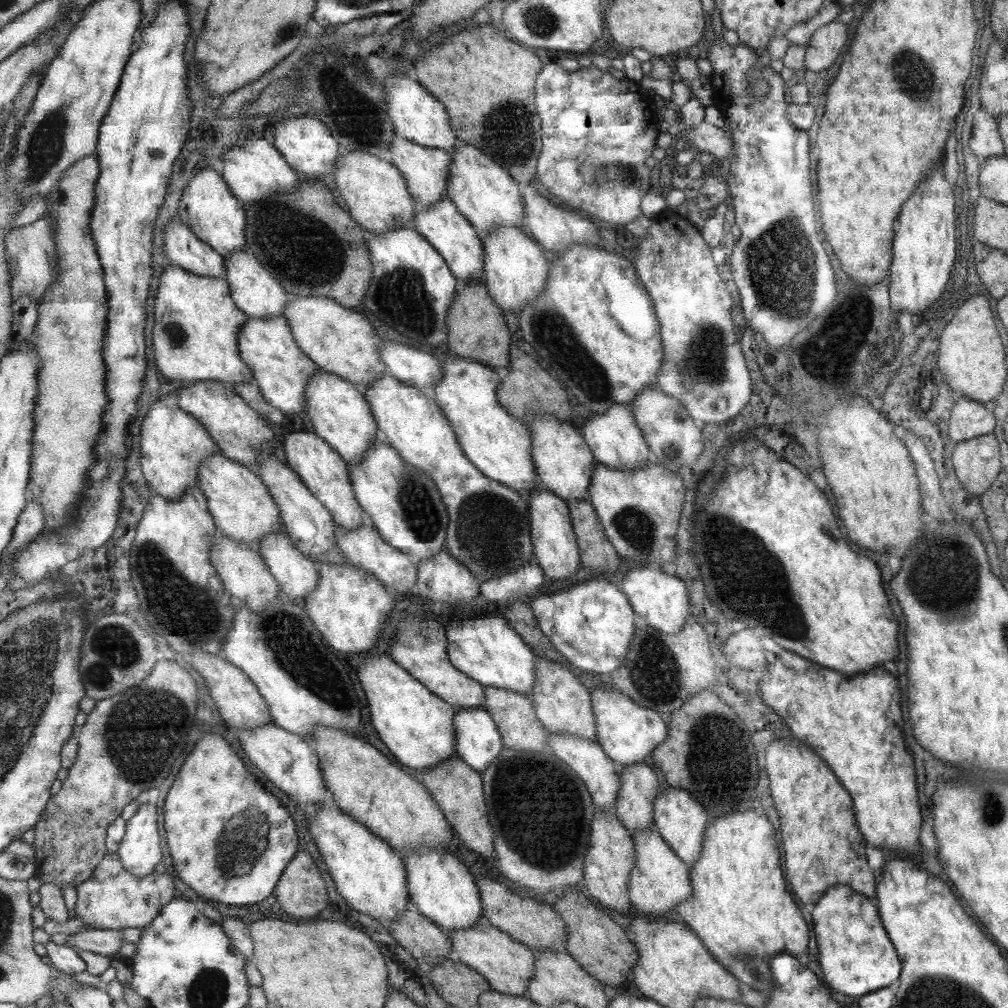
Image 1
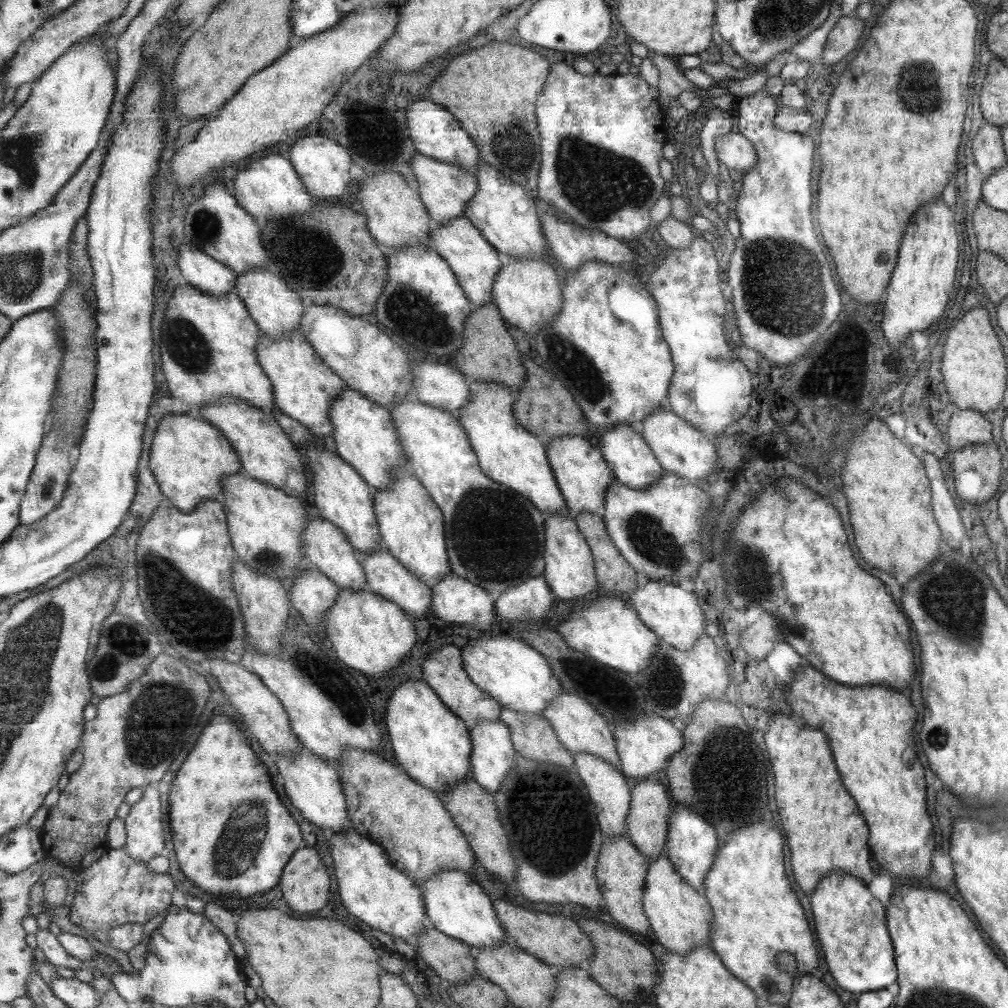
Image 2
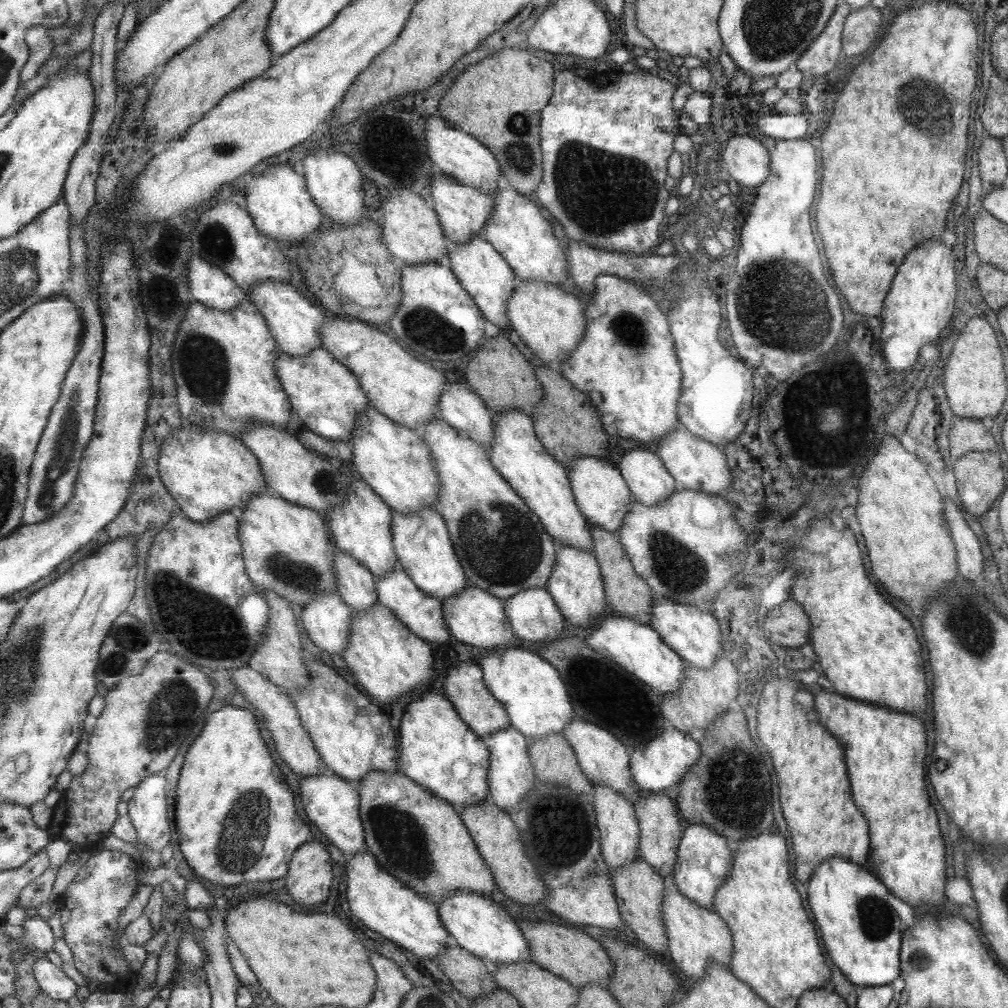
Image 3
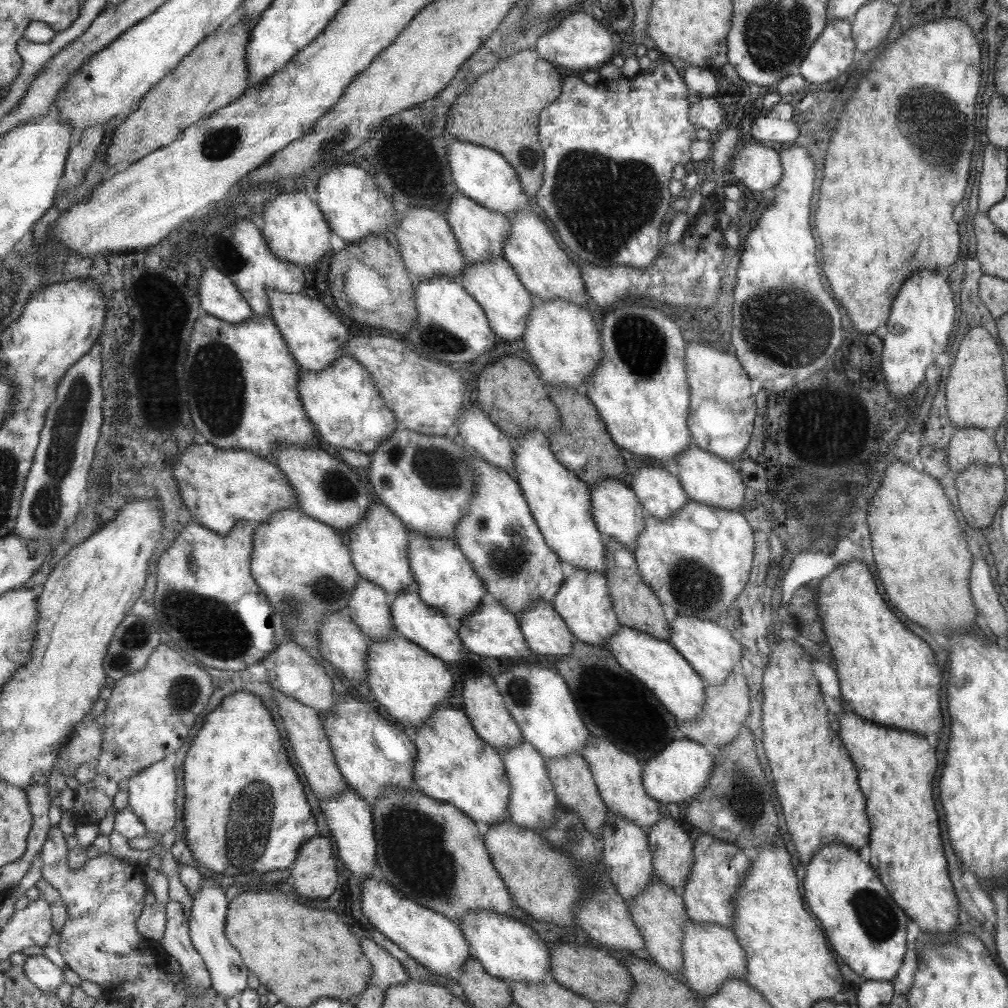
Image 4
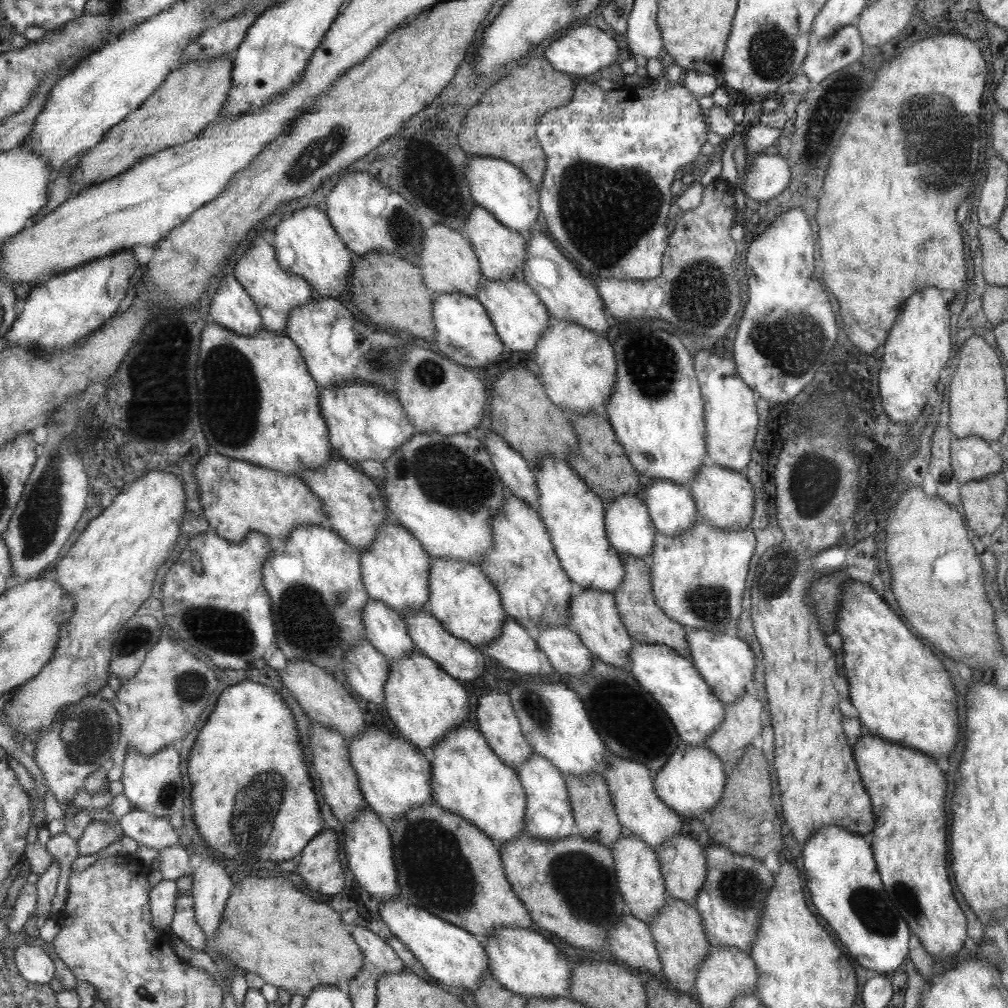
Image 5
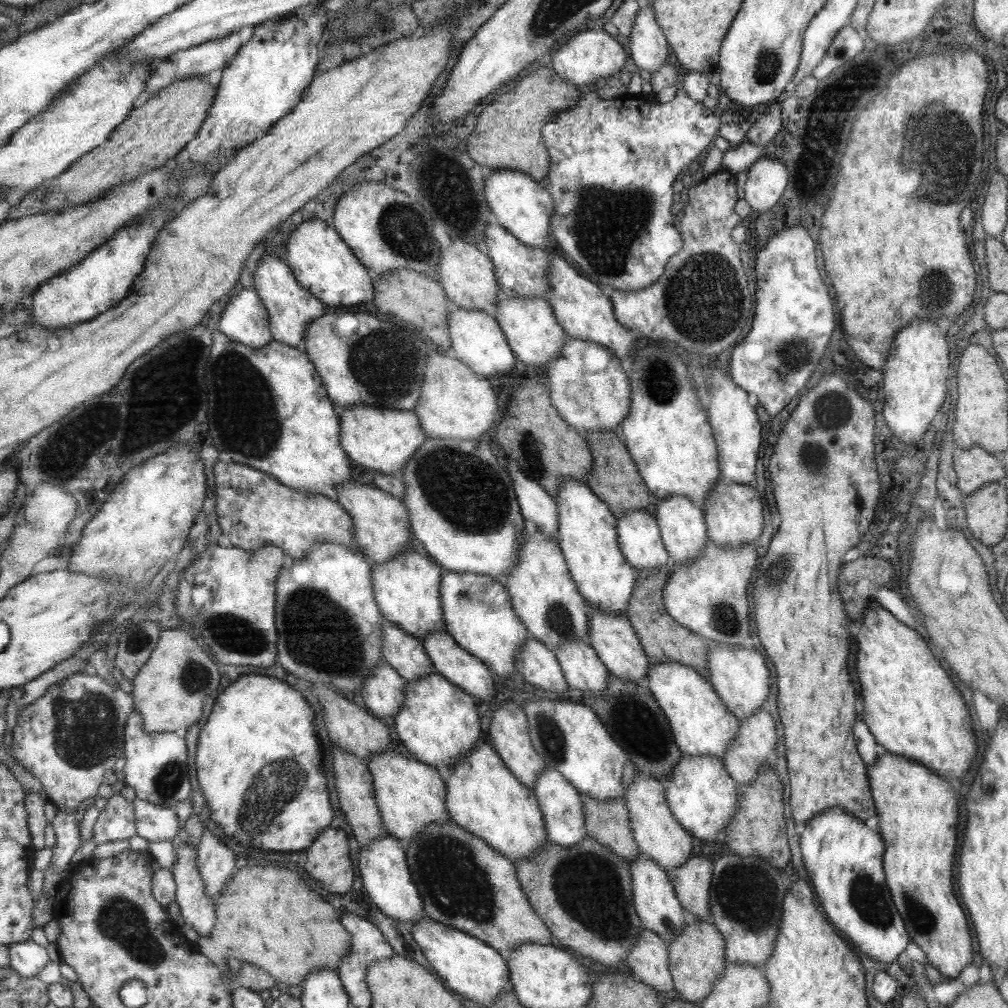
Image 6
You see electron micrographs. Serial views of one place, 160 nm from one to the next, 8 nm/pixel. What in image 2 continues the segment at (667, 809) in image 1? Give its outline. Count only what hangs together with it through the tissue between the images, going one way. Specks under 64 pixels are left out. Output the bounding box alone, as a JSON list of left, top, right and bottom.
[663,805,719,892]

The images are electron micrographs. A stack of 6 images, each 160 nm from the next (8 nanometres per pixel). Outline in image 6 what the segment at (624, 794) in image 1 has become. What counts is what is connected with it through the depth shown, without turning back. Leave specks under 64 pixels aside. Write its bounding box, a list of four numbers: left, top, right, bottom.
[667,850,711,920]

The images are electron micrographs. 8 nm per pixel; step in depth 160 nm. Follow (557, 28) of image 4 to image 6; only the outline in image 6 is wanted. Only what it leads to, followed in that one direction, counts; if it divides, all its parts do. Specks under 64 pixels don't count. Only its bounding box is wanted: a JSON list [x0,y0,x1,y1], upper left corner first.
[551,30,625,86]

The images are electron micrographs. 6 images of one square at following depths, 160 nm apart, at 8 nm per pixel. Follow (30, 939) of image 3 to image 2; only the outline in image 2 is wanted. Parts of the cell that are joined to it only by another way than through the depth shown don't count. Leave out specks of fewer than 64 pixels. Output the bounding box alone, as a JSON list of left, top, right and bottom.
[35,929,97,970]

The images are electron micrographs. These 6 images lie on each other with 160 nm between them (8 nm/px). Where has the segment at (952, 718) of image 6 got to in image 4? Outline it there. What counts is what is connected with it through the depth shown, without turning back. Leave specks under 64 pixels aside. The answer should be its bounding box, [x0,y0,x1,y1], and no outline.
[815,560,943,738]

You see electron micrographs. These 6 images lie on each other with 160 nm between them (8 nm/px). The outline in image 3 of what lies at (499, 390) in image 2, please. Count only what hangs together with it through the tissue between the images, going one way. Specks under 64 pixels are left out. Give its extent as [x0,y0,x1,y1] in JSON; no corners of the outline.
[491,410,593,552]

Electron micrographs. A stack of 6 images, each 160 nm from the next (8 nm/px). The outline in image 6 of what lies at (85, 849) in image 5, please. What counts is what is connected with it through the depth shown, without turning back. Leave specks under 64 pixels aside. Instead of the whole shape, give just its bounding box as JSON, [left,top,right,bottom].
[94,795,137,844]

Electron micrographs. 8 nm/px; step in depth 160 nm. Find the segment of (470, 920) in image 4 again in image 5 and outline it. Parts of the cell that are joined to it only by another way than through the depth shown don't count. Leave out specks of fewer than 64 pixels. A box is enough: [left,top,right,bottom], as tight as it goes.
[484,928,572,999]

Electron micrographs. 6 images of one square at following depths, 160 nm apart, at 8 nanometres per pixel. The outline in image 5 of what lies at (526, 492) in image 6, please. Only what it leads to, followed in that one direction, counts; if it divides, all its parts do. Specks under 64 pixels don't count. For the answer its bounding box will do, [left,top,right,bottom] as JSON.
[486,429,537,510]

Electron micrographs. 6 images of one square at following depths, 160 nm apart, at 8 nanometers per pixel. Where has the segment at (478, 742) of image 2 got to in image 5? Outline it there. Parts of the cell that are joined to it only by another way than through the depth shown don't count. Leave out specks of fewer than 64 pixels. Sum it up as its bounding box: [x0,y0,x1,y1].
[516,753,575,840]

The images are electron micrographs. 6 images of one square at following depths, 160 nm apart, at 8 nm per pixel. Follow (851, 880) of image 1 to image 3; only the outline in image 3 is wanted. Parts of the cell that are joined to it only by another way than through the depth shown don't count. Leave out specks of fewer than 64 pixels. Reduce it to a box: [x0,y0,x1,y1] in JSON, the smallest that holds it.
[756,669,869,882]

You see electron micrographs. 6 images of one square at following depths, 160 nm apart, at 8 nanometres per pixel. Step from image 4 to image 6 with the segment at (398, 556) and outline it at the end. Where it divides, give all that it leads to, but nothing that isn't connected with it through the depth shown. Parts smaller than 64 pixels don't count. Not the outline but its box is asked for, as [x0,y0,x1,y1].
[373,547,446,639]

